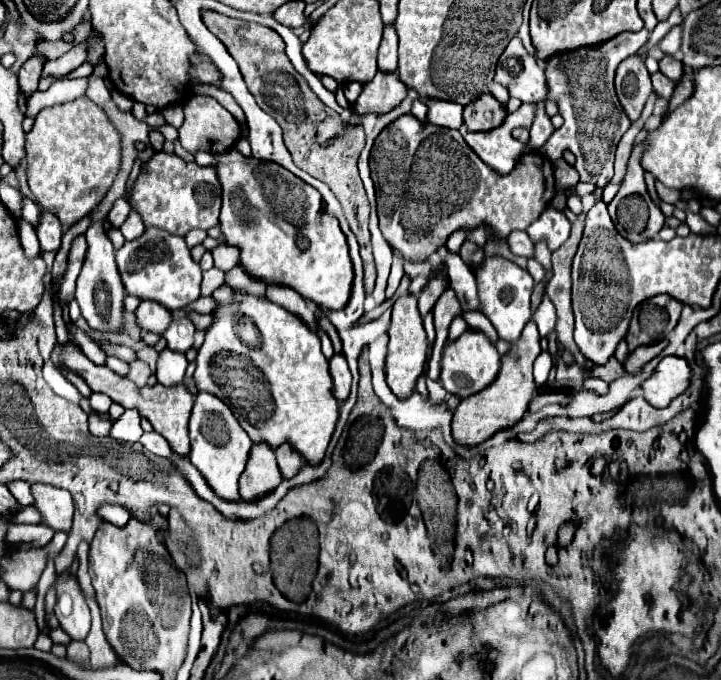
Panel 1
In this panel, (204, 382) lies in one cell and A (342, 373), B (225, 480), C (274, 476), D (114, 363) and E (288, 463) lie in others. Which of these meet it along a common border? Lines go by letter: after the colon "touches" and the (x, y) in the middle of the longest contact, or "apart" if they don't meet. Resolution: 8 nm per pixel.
A: touches (332, 383)
B: touches (248, 436)
C: touches (265, 445)
D: apart
E: touches (292, 450)

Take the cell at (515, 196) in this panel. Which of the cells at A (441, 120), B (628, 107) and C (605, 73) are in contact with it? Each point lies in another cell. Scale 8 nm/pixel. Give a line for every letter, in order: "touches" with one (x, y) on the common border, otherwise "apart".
A: touches (443, 127)
B: apart
C: touches (546, 156)

